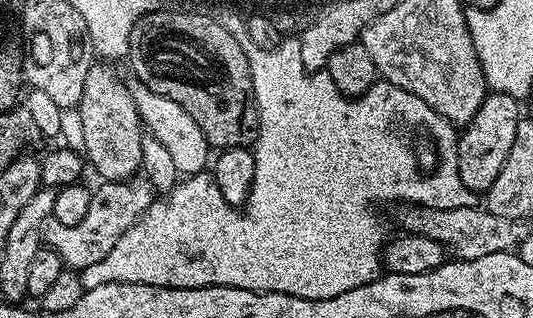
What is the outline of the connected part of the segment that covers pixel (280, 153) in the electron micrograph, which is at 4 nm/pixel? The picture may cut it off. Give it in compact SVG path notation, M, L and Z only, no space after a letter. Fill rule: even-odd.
M295 35L284 36L279 45L272 49L248 48L247 62L253 83L255 110L259 116L259 131L253 142L255 174L251 184L251 193L241 211L228 203L225 195L221 195L221 187L217 187L215 178L210 172L204 171L184 176L170 193L162 199L152 201L151 206L139 217L139 222L133 227L129 227L129 231L125 231L125 235L121 235L121 239L117 239L117 247L113 247L113 251L109 251L109 255L105 255L105 259L101 259L101 263L93 263L93 267L85 267L79 273L84 290L101 287L105 283L137 283L138 285L156 285L170 289L200 289L206 285L228 285L238 289L251 289L255 293L284 293L310 301L333 299L337 295L345 295L345 291L353 291L353 287L361 287L380 276L385 236L383 237L383 221L375 214L375 205L381 204L382 201L399 201L398 203L409 205L448 209L468 204L467 188L465 183L461 183L461 175L457 175L456 126L446 121L437 111L433 111L429 107L429 103L425 103L417 95L379 79L359 97L347 97L335 86L328 73L325 71L309 72L305 68L301 63L299 38ZM422 125L425 132L431 133L436 147L439 148L439 166L432 173L427 174L423 174L419 170L419 161L415 158L415 153L411 150L406 135L403 134L403 128L419 129Z

